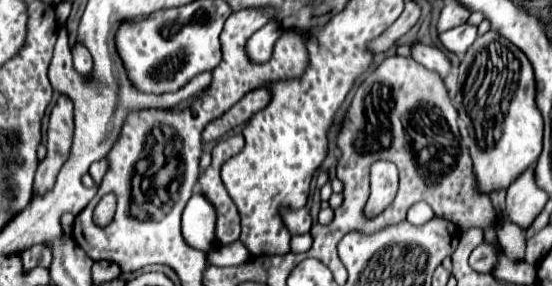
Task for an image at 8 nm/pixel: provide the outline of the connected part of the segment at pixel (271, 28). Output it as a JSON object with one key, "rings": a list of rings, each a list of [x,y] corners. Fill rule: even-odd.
{"rings":[[[271,22],[267,26],[263,26],[261,30],[257,30],[253,36],[251,36],[251,42],[247,46],[247,54],[255,60],[255,62],[267,62],[271,58],[271,52],[273,52],[273,46],[275,42],[279,40],[281,36],[281,28]]]}

